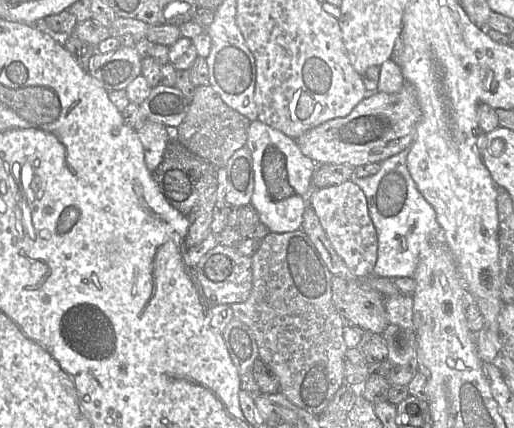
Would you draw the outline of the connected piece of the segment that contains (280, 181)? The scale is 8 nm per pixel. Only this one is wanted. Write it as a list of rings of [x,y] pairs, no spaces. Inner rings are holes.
[[[276,145],[266,146],[262,151],[260,171],[273,200],[281,201],[295,194],[287,175],[285,153]]]

